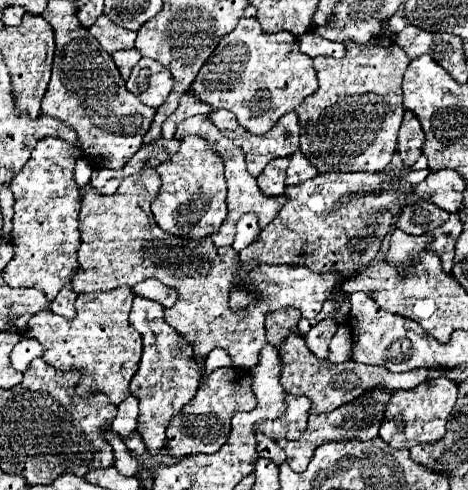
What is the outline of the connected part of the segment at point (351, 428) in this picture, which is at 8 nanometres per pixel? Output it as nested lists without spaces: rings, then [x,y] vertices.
[[[376,387],[360,397],[356,397],[354,401],[350,401],[348,405],[342,405],[330,413],[322,413],[322,415],[310,415],[308,419],[308,429],[302,433],[300,439],[296,441],[288,441],[288,439],[282,439],[278,441],[278,445],[286,451],[288,455],[288,463],[292,465],[294,471],[304,471],[310,463],[310,457],[312,453],[322,445],[322,443],[328,443],[328,441],[370,441],[374,437],[378,437],[378,429],[384,421],[384,411],[390,403],[390,397],[394,395],[394,391],[388,391],[384,387]]]

